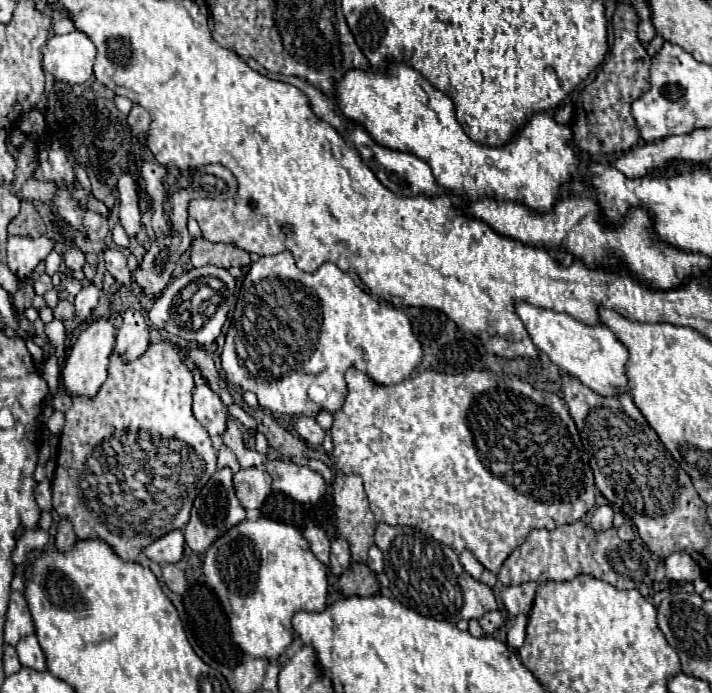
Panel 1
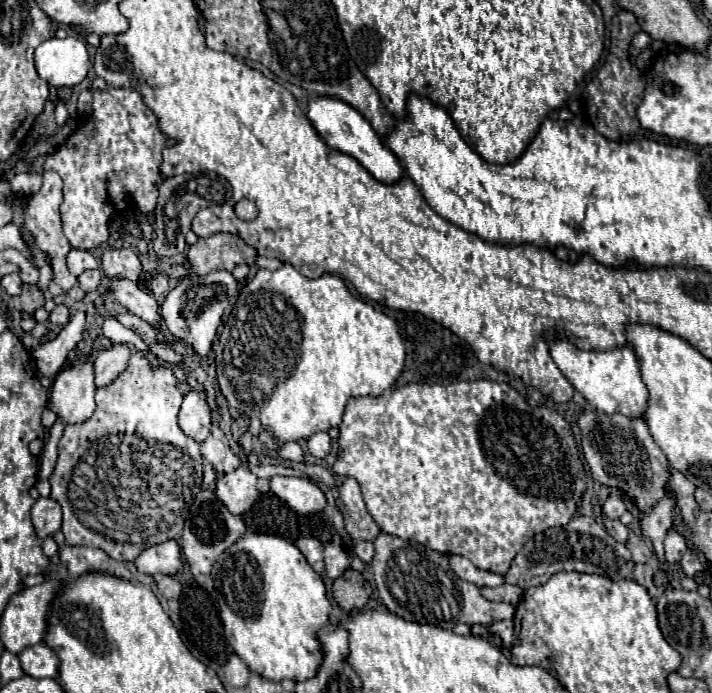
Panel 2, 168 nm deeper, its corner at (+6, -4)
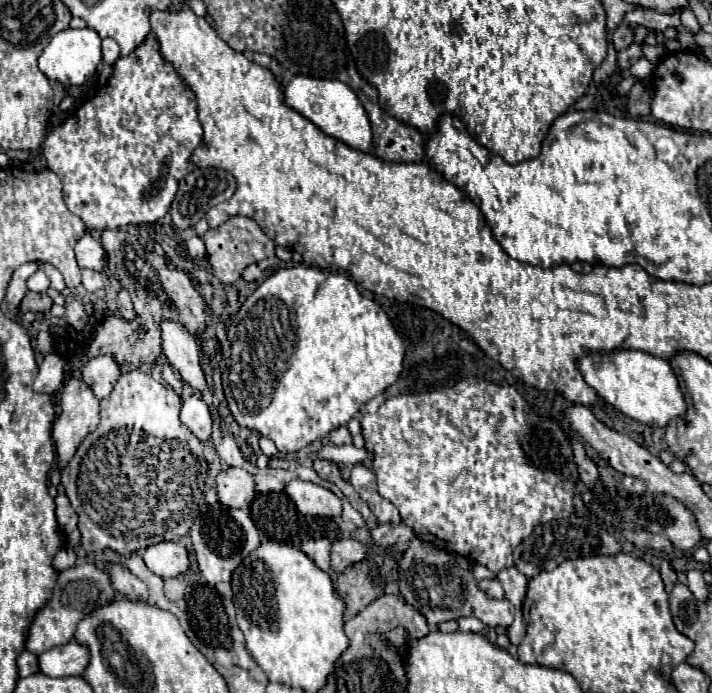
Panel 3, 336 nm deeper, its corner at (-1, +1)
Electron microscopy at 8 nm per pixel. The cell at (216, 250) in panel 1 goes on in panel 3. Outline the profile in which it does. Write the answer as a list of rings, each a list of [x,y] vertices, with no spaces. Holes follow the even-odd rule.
[[[235,216],[229,222],[225,222],[219,228],[209,228],[203,236],[203,242],[207,246],[207,260],[213,266],[213,274],[223,282],[223,284],[233,284],[241,278],[243,270],[249,264],[261,262],[263,258],[275,256],[275,244],[273,240],[269,240],[263,230],[251,220],[251,218],[243,218],[243,216]]]

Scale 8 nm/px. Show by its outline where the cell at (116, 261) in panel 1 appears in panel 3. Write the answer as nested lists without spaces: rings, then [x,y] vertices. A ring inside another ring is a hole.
[[[165,320],[161,324],[161,336],[163,336],[163,354],[167,362],[173,366],[175,372],[179,372],[181,380],[189,384],[195,392],[203,392],[207,388],[205,374],[201,370],[201,346],[189,332],[171,320]]]

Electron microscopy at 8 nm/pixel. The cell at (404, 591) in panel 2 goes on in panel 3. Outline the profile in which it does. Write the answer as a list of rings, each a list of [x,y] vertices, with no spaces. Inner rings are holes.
[[[419,538],[411,540],[399,562],[399,590],[403,600],[427,618],[431,630],[443,620],[457,620],[461,616],[475,616],[489,628],[507,628],[513,624],[513,606],[509,600],[491,600],[481,592],[469,570],[455,568],[445,550]]]

